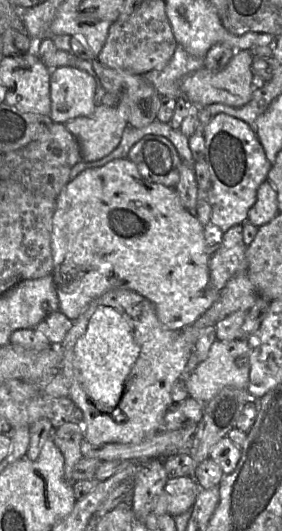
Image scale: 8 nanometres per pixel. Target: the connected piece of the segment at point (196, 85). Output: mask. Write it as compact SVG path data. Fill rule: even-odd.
M250 49L238 51L227 66L221 71L211 71L205 67L186 76L182 83L182 92L186 100L199 107L221 103L232 107L242 107L252 99L254 88L252 84L253 55Z

